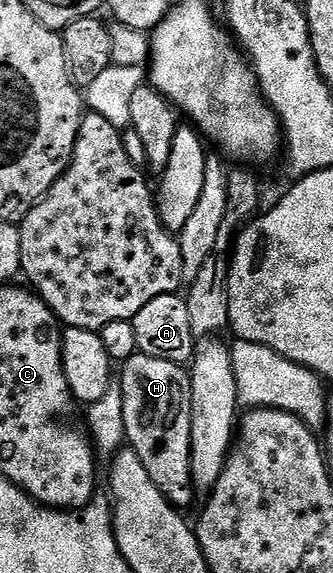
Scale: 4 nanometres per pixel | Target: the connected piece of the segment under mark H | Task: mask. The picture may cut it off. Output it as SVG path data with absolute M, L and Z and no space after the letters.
M140 352L122 362L121 369L126 444L145 463L149 479L157 483L157 491L172 505L187 511L197 496L191 474L190 372L177 363L169 363L169 359L153 359L153 355Z

